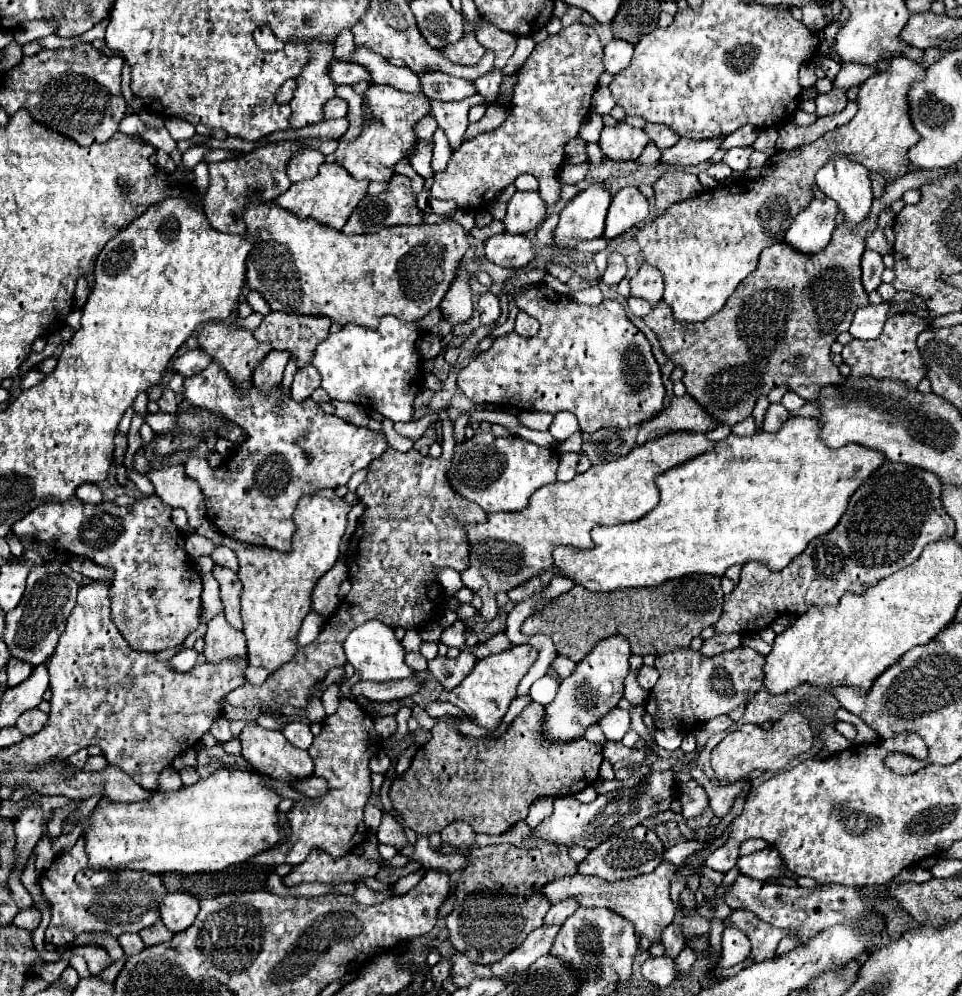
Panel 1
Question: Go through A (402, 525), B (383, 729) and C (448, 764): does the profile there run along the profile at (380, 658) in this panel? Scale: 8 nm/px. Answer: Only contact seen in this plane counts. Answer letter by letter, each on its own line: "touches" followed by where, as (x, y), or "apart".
A: touches (357, 626)
B: apart
C: apart

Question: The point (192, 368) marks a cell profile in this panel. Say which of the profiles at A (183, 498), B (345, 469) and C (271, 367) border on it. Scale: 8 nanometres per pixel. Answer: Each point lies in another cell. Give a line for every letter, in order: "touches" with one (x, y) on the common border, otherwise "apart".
A: apart
B: touches (198, 372)
C: apart

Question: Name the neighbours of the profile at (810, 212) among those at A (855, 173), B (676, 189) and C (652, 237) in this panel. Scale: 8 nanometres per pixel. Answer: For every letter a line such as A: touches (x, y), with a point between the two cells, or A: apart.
A: touches (833, 201)
B: apart
C: touches (794, 218)

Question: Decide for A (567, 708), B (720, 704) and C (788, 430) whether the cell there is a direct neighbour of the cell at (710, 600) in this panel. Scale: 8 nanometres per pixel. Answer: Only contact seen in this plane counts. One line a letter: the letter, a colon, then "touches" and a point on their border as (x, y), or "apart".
A: touches (608, 637)
B: touches (673, 650)
C: touches (646, 586)

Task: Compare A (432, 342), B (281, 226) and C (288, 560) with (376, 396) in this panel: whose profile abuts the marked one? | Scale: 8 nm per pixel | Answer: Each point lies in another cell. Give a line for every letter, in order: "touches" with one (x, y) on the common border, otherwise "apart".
A: touches (418, 348)
B: touches (377, 321)
C: apart

